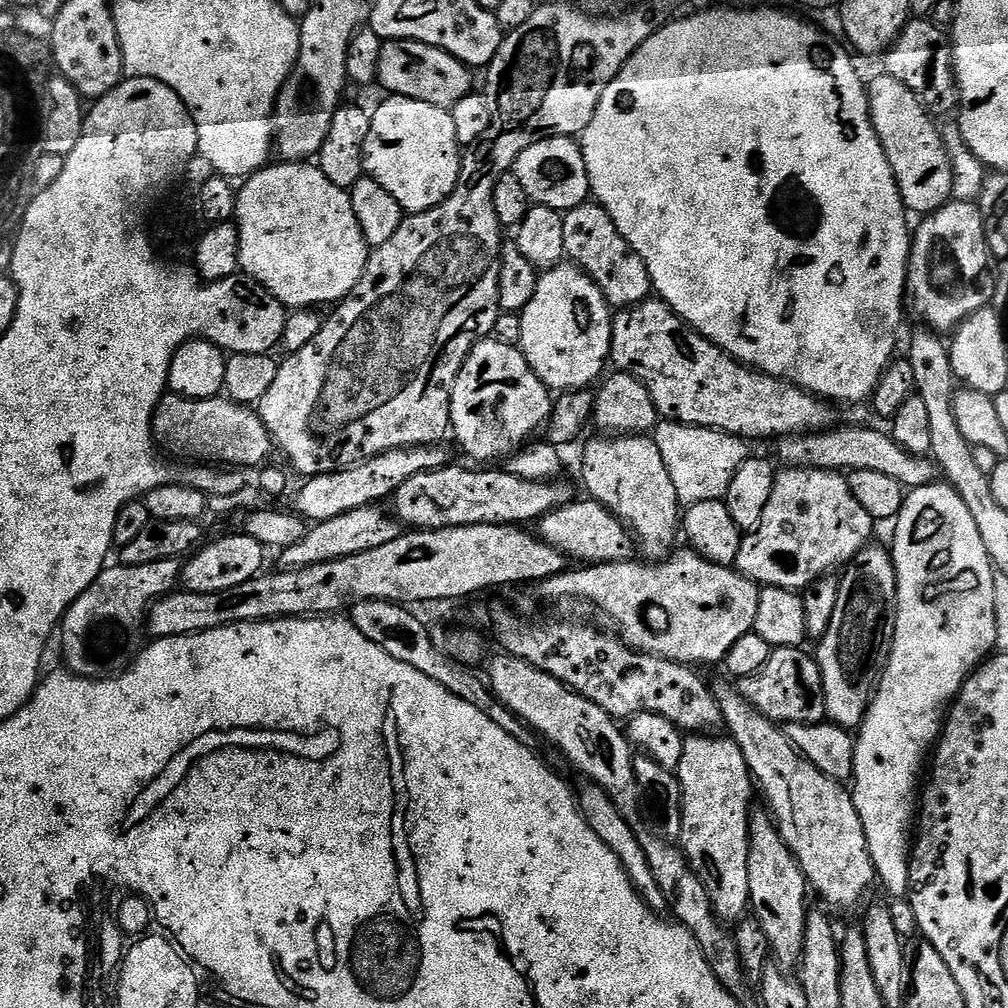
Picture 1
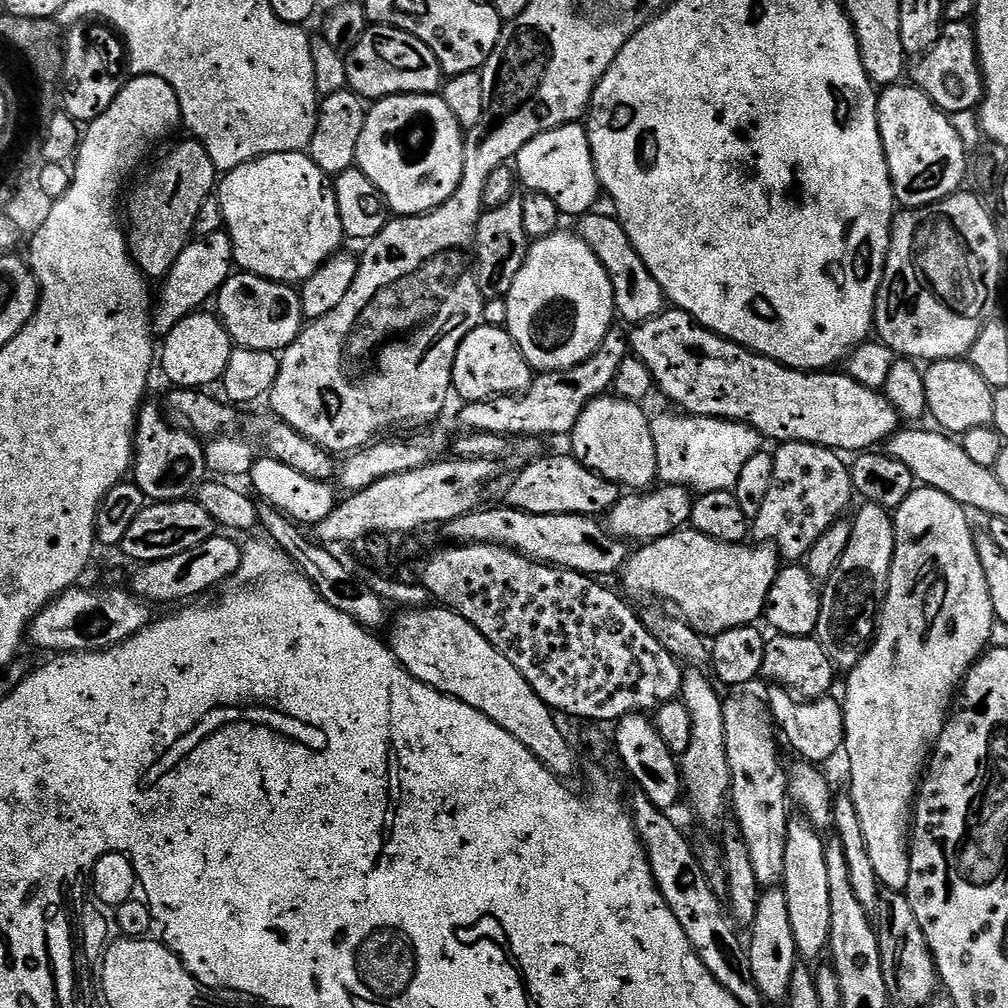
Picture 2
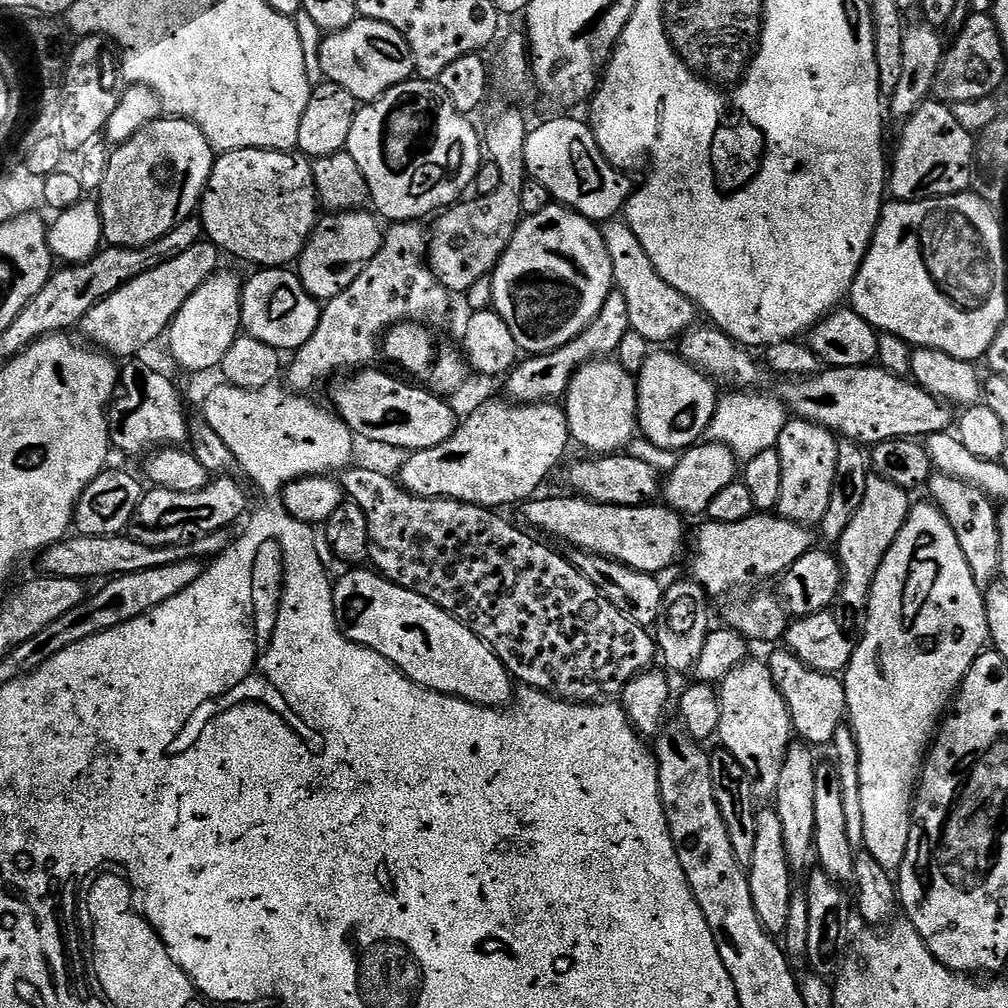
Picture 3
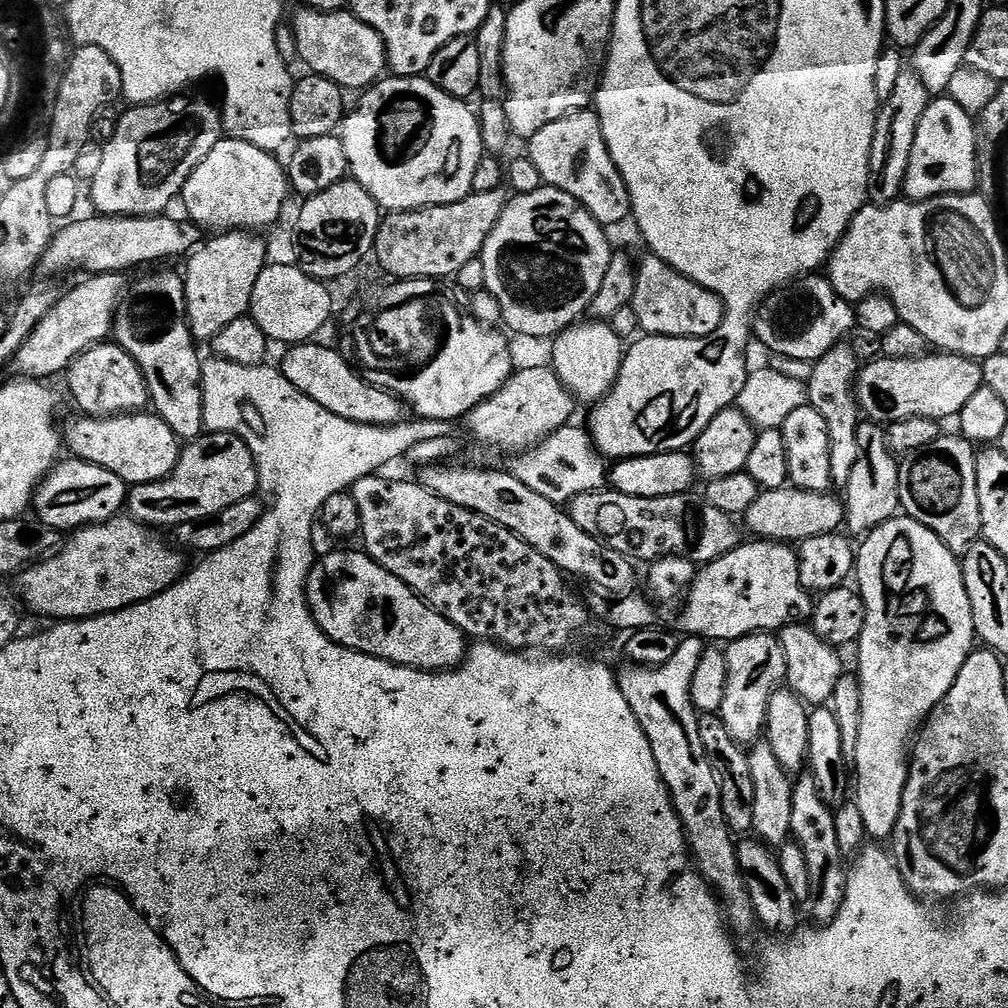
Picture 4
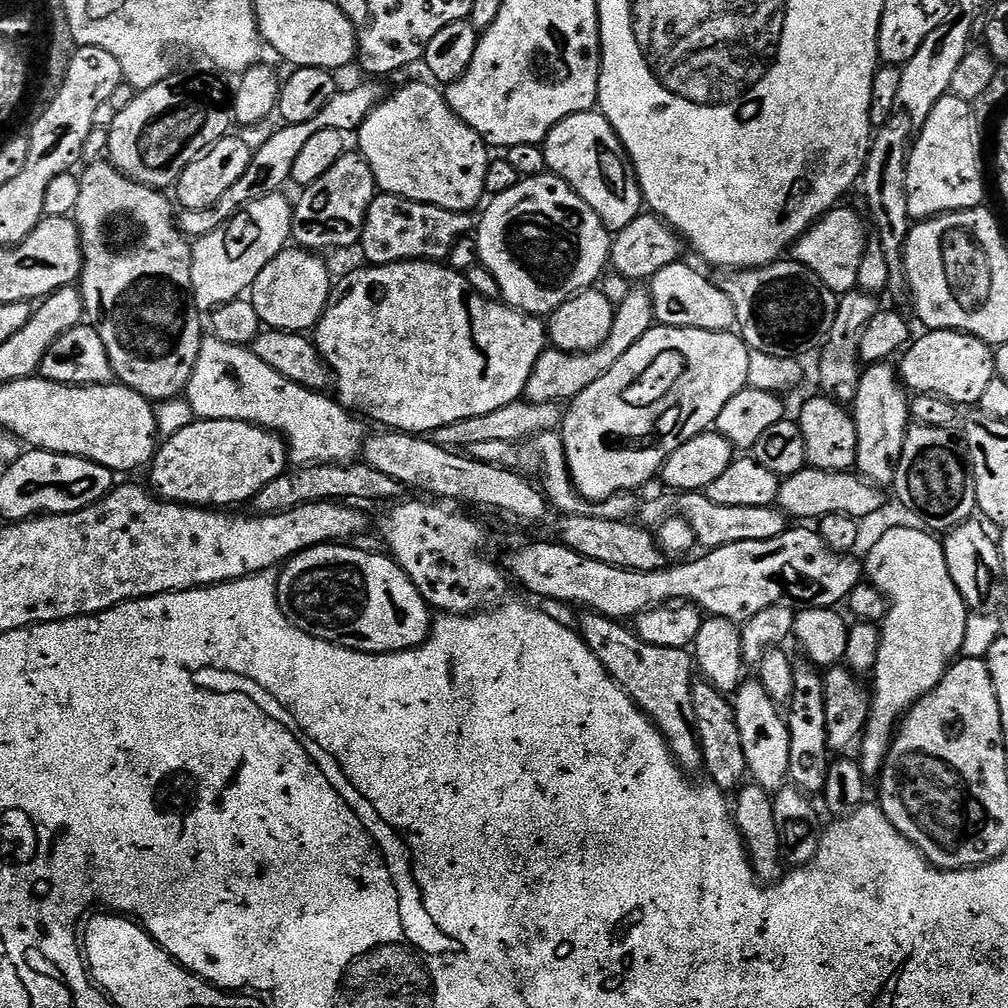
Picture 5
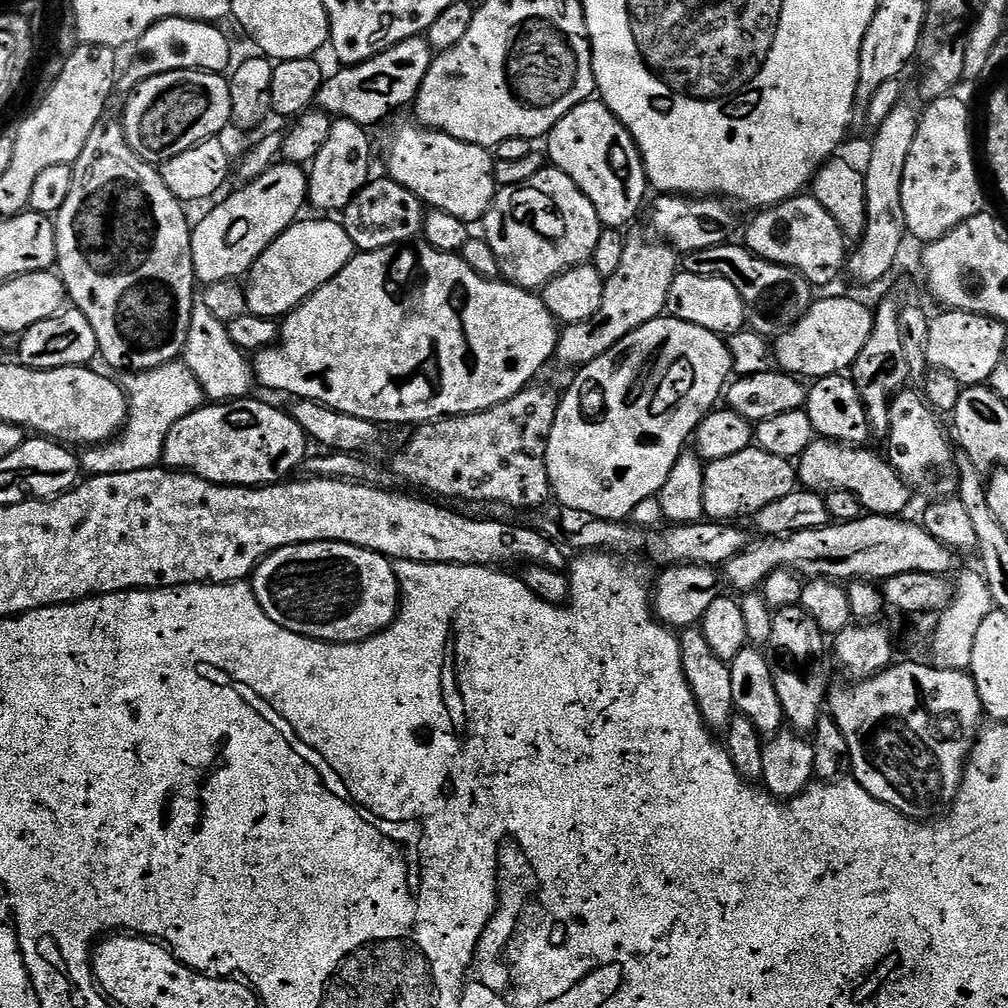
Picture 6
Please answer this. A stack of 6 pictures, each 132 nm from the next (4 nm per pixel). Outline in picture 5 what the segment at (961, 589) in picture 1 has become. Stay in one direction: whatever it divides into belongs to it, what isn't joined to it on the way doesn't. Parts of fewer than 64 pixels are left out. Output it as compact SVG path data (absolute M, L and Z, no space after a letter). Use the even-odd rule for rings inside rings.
M920 526L892 528L877 538L876 545L868 552L866 580L884 595L886 601L886 611L880 628L880 649L874 669L876 696L874 692L870 700L868 723L864 726L864 735L858 744L859 766L865 777L872 778L884 766L894 729L899 725L904 713L938 684L961 655L970 609L965 604L958 586L954 586L954 578L950 578L943 543L931 531Z

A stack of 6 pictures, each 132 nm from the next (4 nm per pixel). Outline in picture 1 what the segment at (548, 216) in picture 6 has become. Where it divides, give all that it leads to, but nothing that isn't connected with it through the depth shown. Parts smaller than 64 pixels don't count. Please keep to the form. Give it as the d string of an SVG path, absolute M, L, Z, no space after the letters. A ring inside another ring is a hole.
M561 262L556 268L539 273L534 296L520 313L522 338L518 347L530 370L534 370L534 374L553 393L588 390L605 375L604 363L609 363L612 354L613 319L613 309L595 282L571 263Z

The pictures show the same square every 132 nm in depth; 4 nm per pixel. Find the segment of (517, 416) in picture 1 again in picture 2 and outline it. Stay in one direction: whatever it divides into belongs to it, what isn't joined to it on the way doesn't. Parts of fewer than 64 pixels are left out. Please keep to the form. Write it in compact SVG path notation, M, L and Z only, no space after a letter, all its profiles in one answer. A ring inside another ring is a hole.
M481 323L480 327L470 330L470 334L462 338L462 346L458 346L458 354L454 358L452 387L465 402L522 394L531 386L533 379L534 370L526 362L507 327L495 328Z

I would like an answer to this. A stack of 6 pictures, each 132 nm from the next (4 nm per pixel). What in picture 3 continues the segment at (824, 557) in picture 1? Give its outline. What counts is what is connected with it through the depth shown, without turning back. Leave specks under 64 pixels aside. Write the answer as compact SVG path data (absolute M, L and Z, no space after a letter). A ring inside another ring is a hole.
M799 418L789 419L775 446L778 458L782 460L781 485L778 486L778 498L775 507L775 511L779 515L794 521L796 524L819 525L821 518L826 514L826 506L830 506L830 486L834 484L834 465L838 462L837 443L836 433L831 432L828 428L823 428L821 424Z

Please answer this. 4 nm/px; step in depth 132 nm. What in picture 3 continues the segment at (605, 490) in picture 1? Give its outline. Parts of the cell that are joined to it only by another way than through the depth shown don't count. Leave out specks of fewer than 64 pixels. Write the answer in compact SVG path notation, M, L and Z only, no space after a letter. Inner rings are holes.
M597 358L587 360L579 368L568 384L562 400L562 407L568 416L568 430L573 441L576 440L592 454L616 454L627 449L638 432L636 423L636 376L627 372L615 359Z

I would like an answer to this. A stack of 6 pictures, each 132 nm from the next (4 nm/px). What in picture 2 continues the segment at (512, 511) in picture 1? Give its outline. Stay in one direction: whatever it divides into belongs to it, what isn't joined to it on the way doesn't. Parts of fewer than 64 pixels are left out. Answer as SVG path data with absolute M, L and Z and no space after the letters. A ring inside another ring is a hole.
M571 454L565 456L544 456L541 460L532 460L521 472L516 472L513 476L501 475L492 481L490 485L490 496L493 496L497 505L522 510L530 514L574 514L575 516L603 517L617 500L620 499L621 489L614 482L599 476L594 470L582 466L576 457Z

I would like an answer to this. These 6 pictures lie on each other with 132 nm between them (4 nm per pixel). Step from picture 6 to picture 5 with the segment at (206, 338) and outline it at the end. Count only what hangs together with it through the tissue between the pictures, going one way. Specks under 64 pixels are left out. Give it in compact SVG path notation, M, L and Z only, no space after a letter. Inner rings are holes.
M211 334L200 342L198 362L190 374L186 399L198 420L237 420L257 424L284 437L293 465L347 464L361 455L366 431L340 401L288 380L262 362L248 346L230 346Z

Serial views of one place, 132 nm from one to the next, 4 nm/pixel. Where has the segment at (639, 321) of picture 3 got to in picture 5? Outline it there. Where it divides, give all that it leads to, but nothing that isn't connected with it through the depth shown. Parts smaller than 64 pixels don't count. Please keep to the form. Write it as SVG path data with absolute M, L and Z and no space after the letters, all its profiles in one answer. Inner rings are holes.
M677 262L658 270L650 281L652 293L652 314L657 325L665 324L668 328L697 328L697 333L707 334L710 332L727 332L737 327L736 315L734 314L734 302L730 302L728 295L720 289L711 279L708 280L700 272L695 272L685 262Z

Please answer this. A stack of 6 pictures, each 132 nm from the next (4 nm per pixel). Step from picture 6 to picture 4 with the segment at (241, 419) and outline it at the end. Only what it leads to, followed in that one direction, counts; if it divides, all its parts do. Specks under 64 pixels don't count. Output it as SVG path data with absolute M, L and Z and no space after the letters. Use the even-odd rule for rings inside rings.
M208 432L183 445L174 470L165 480L131 485L126 512L149 528L174 530L180 524L210 518L218 514L218 510L242 502L242 498L256 496L259 483L256 459L240 435Z

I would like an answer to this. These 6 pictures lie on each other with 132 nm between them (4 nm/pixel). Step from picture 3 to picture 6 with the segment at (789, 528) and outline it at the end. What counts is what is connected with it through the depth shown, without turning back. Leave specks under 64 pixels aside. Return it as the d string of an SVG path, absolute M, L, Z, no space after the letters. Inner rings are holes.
M817 438L806 446L806 450L798 457L798 480L805 489L821 494L827 494L832 489L850 490L860 500L865 513L874 516L895 516L899 517L904 514L908 508L908 503L914 499L914 493L909 488L907 481L896 473L893 464L889 464L883 455L871 452L871 447L857 446L855 444L842 444L839 440L825 440Z

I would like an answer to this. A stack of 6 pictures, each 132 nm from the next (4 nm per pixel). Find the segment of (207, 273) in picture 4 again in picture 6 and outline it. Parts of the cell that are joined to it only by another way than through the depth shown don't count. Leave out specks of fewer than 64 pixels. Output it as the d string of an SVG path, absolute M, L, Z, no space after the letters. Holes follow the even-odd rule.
M277 162L272 167L266 170L266 174L262 174L257 180L249 180L243 186L237 190L233 196L228 196L224 201L221 202L217 208L212 208L200 221L195 221L192 229L192 257L194 258L194 270L196 271L196 279L201 285L213 284L214 282L222 282L223 280L235 280L243 277L249 270L254 266L254 262L271 246L275 240L277 240L283 232L290 227L290 225L296 223L298 217L301 215L300 212L306 207L306 201L308 200L308 181L309 173L305 171L301 165L290 164L287 162Z

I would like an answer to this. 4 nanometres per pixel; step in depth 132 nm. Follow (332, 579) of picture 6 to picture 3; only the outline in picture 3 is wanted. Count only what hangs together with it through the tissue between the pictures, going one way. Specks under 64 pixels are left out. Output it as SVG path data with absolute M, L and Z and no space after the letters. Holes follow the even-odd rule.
M353 567L353 572L348 572L340 581L335 581L332 590L336 621L348 640L382 654L382 658L389 660L399 672L423 688L456 696L460 700L469 700L471 704L481 704L484 708L502 708L513 703L514 677L492 653L490 646L482 642L482 638L474 635L461 620L455 620L446 610L422 598L422 594L398 586L393 580L380 575L379 571L367 572L364 568L366 567Z

